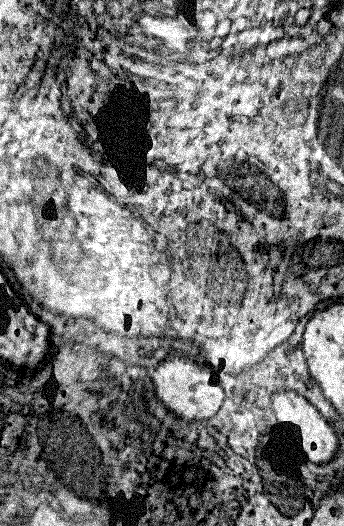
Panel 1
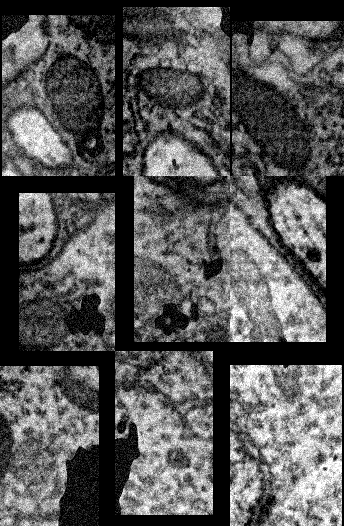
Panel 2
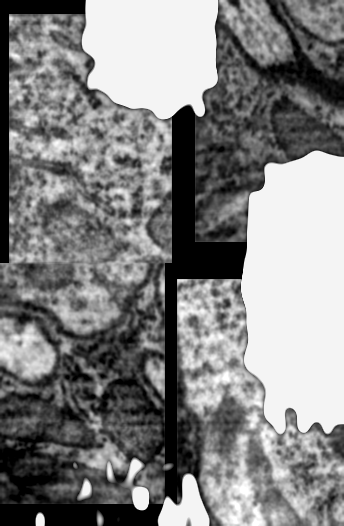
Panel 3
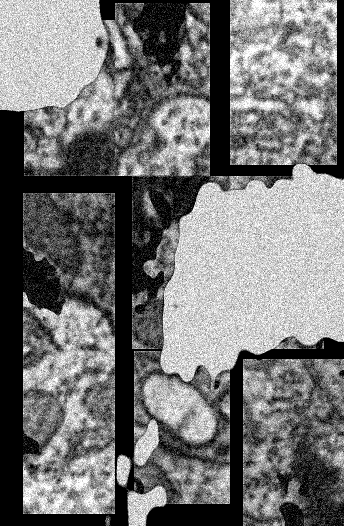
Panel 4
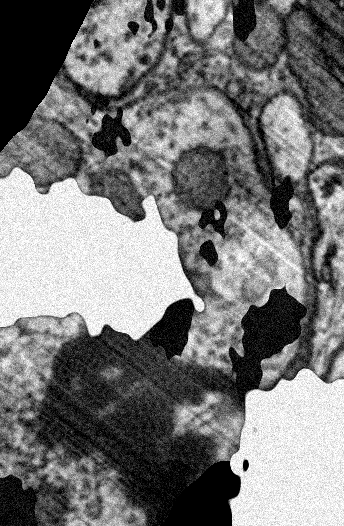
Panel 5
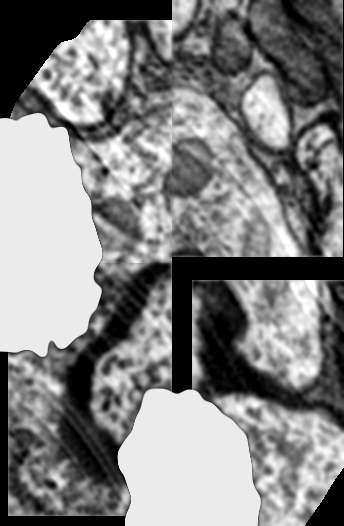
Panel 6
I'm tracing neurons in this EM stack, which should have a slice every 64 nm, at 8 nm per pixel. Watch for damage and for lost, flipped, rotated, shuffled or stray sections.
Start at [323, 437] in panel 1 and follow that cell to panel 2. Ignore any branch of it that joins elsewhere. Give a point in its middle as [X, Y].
[31, 130]

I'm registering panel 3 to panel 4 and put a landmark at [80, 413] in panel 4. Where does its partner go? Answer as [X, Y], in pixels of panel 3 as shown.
[132, 228]

